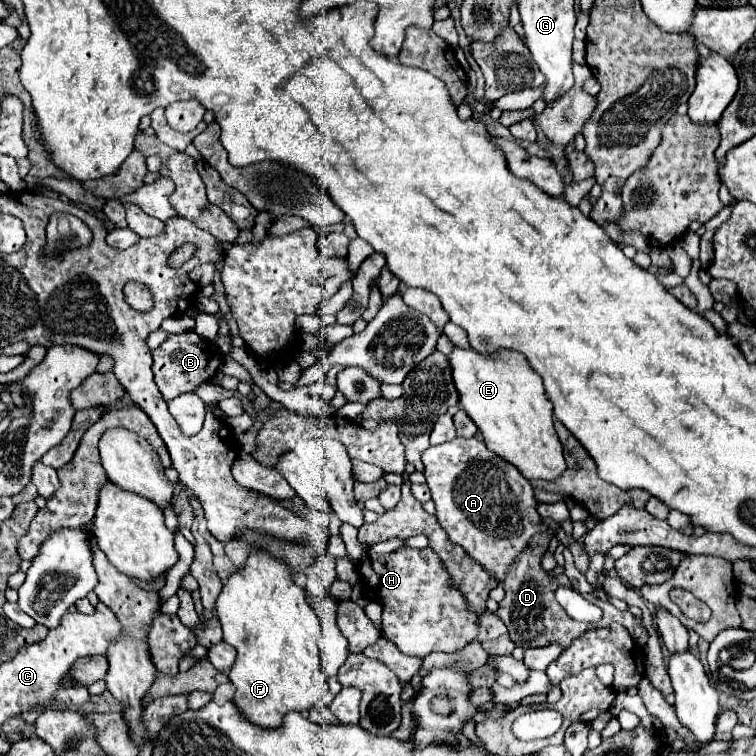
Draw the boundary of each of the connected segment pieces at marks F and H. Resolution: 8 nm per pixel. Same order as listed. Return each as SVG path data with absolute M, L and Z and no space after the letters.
M252 549L248 563L224 585L216 601L216 617L222 623L224 641L238 653L228 677L236 687L232 703L246 721L262 729L282 727L286 713L308 711L328 693L320 665L320 623L286 563Z
M366 547L356 569L362 571L362 589L368 591L370 599L382 605L382 629L386 633L386 639L392 641L402 653L414 655L414 657L426 657L432 651L454 653L464 649L470 641L476 639L478 615L466 609L462 593L452 587L450 575L442 569L440 559L434 555L434 551L430 551L430 547L398 549L390 555L374 555Z

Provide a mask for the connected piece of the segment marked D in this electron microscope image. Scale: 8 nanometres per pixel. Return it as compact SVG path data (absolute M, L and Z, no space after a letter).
M554 529L534 535L530 545L510 565L506 579L502 583L506 597L500 601L498 617L506 623L510 639L524 649L526 647L544 647L550 643L558 643L566 649L572 643L572 639L576 639L580 633L590 629L588 623L580 623L580 621L574 621L572 617L568 617L568 613L560 607L560 603L554 597L554 591L558 587L570 587L570 579L566 575L558 577L558 579L550 579L548 573L540 565L540 557L544 555L552 535L554 535Z

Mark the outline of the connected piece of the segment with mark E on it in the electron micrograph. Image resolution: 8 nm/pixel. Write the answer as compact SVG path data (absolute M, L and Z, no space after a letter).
M454 347L450 365L460 393L460 405L482 431L490 451L518 467L528 481L554 481L566 471L564 449L554 429L552 401L544 391L542 377L528 367L522 355L512 351L478 355L472 349Z

